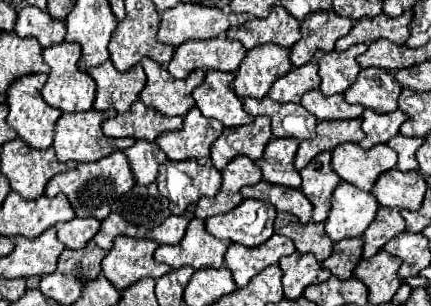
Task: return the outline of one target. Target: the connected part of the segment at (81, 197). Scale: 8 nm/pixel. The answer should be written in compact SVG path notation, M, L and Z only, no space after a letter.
M112 152L110 156L98 160L98 162L90 162L90 164L78 164L74 170L62 172L56 178L52 178L46 186L46 196L56 196L56 194L66 194L76 216L80 218L96 218L96 220L104 220L110 214L110 206L116 202L116 198L124 192L128 192L132 186L136 184L132 168L128 164L128 158L124 152Z

